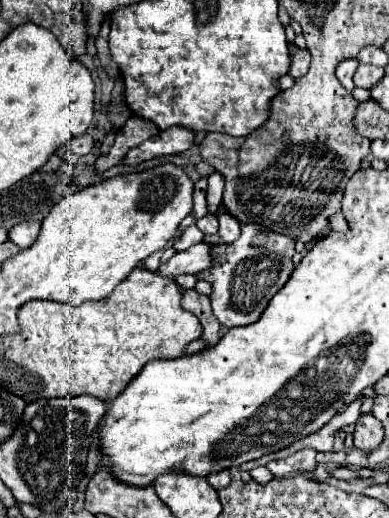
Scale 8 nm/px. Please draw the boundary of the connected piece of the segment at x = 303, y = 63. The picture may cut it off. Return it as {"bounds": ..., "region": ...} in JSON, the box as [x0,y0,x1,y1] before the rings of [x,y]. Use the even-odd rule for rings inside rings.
{"bounds":[290,50,310,78],"region":[[[298,50],[294,56],[292,56],[292,66],[290,66],[290,76],[292,78],[300,78],[308,72],[310,68],[310,52],[308,50]]]}

